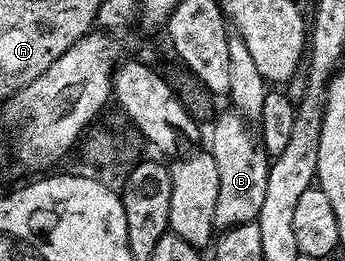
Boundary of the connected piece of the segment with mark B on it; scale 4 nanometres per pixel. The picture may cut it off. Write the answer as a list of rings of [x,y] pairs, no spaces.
[[[228,110],[214,115],[213,129],[209,132],[207,151],[215,158],[219,170],[219,198],[215,202],[214,229],[224,230],[237,224],[251,224],[256,221],[259,209],[263,207],[267,191],[267,174],[270,161],[261,147],[258,137],[248,128],[246,117],[240,111]]]

